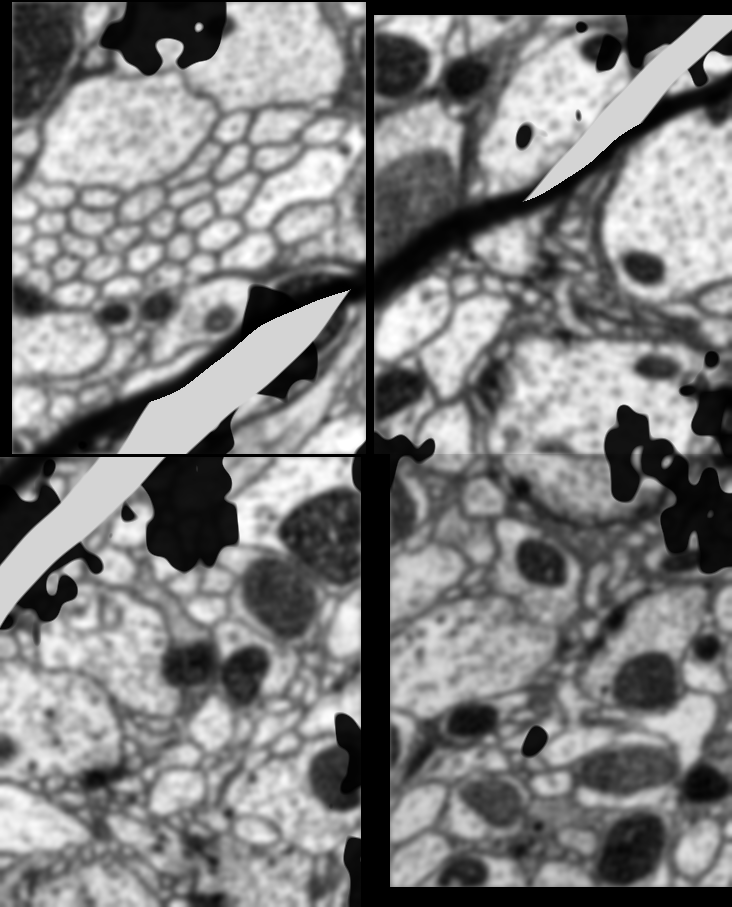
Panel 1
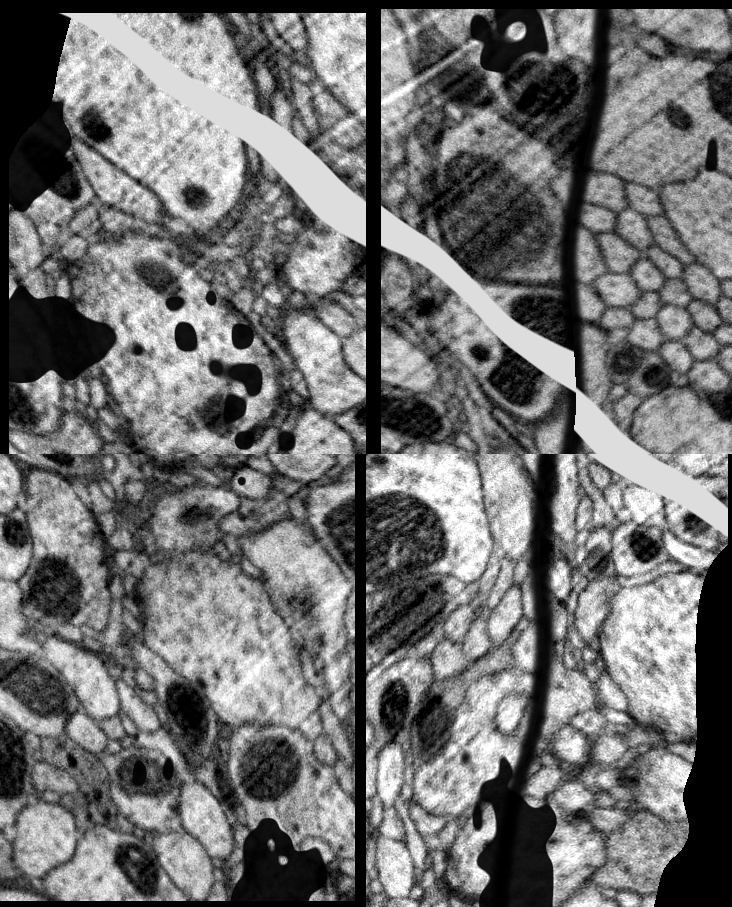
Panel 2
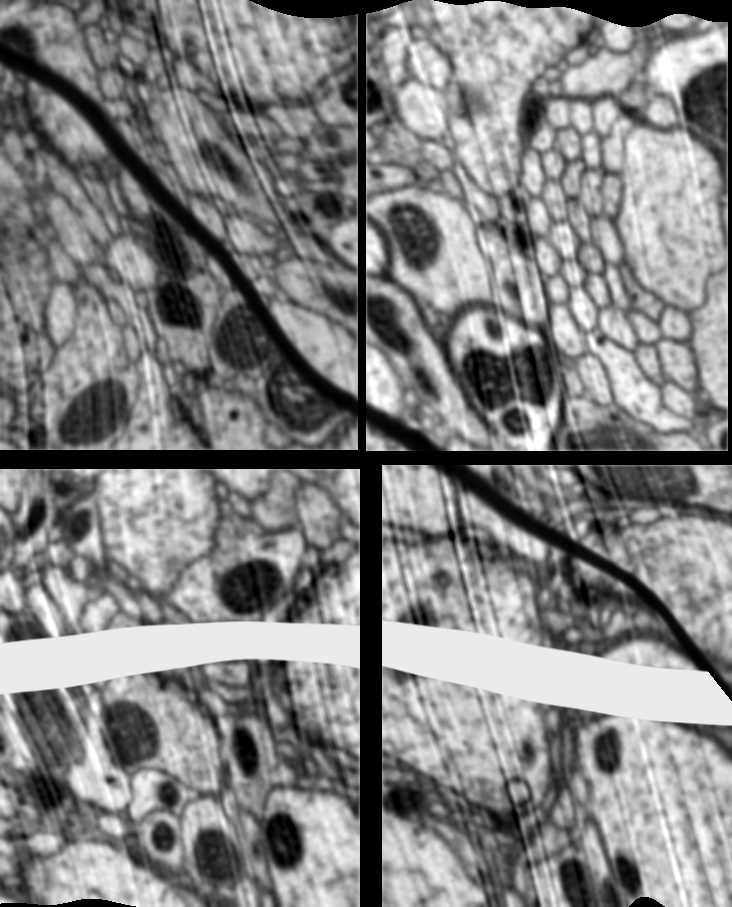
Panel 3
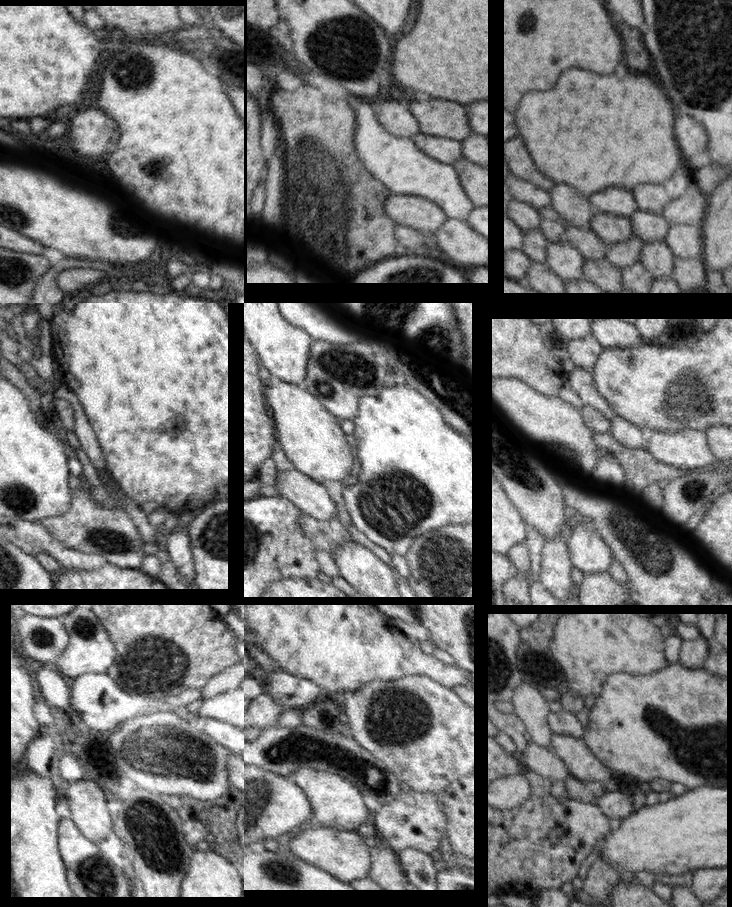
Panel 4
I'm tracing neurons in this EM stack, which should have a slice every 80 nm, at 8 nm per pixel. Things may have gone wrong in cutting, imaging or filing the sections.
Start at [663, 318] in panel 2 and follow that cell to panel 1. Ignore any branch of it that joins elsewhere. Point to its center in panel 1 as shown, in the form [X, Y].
[146, 253]

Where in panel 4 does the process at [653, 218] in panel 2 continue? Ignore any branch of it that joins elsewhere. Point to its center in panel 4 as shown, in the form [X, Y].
[519, 163]

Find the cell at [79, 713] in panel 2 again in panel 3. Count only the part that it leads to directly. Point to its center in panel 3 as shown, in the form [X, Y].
[9, 594]

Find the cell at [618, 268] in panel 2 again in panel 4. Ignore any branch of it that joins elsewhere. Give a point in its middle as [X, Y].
[480, 186]

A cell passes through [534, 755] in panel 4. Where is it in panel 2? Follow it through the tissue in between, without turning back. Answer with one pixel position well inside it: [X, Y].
[394, 865]

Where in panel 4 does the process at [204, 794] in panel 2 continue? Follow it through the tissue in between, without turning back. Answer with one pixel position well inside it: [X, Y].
[335, 803]

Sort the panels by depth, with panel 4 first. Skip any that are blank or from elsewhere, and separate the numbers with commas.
4, 3, 1, 2

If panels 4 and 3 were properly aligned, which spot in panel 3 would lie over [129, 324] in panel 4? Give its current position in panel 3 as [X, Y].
[499, 727]

